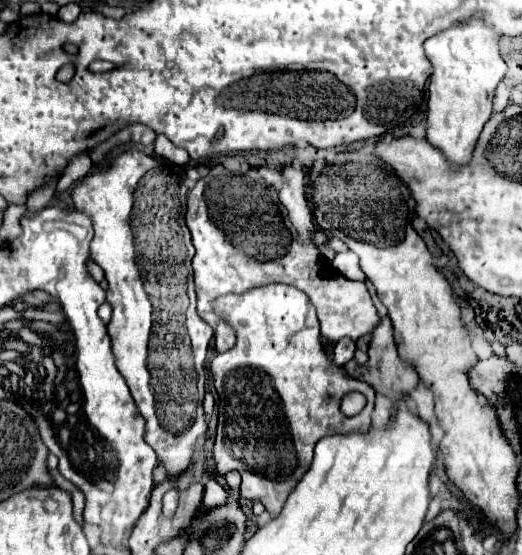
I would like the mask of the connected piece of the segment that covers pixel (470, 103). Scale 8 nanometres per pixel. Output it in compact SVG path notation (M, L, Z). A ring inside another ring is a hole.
M474 16L468 24L454 26L426 40L424 48L426 48L428 60L434 66L434 72L428 82L428 116L426 116L426 136L424 138L430 144L434 144L446 156L446 160L450 160L450 166L460 168L472 160L472 152L478 142L478 136L492 114L494 90L506 74L506 64L498 48L498 36L490 26L482 24L482 20Z

